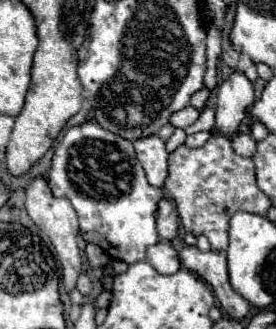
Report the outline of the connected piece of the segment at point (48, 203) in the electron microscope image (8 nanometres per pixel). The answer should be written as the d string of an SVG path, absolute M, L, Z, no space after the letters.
M37 176L31 178L27 192L25 192L25 210L29 214L29 218L43 230L47 232L47 236L53 242L53 250L57 259L62 275L61 282L65 284L65 288L71 292L75 288L77 276L81 272L81 250L77 246L77 234L79 234L79 222L77 222L77 214L71 206L71 202L67 198L57 198L53 196L53 192L49 190L49 184L45 178Z

